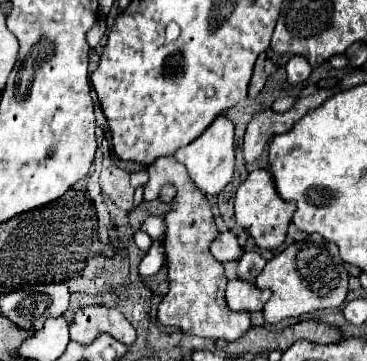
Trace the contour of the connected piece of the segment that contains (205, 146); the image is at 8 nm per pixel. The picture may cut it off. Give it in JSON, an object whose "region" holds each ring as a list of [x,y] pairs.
{"region":[[[218,115],[198,139],[188,143],[186,147],[180,147],[174,153],[174,157],[184,163],[190,179],[194,181],[198,189],[202,189],[206,195],[218,195],[228,185],[234,173],[234,125],[232,121],[226,115]]]}

